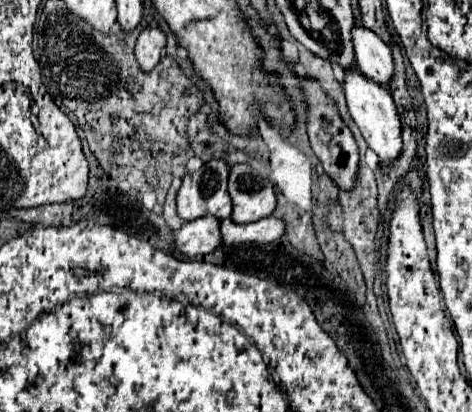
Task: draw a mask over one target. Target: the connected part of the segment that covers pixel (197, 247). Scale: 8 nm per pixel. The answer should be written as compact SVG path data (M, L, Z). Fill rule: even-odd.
M206 215L188 221L180 231L174 233L174 239L176 239L176 247L190 259L212 253L222 245L220 219Z

